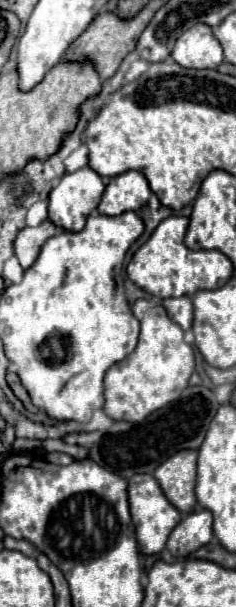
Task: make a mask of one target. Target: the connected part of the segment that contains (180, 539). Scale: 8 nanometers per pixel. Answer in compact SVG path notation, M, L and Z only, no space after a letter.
M196 508L172 530L166 548L176 558L186 558L188 554L196 552L198 548L206 546L214 538L212 532L212 514L210 510Z

